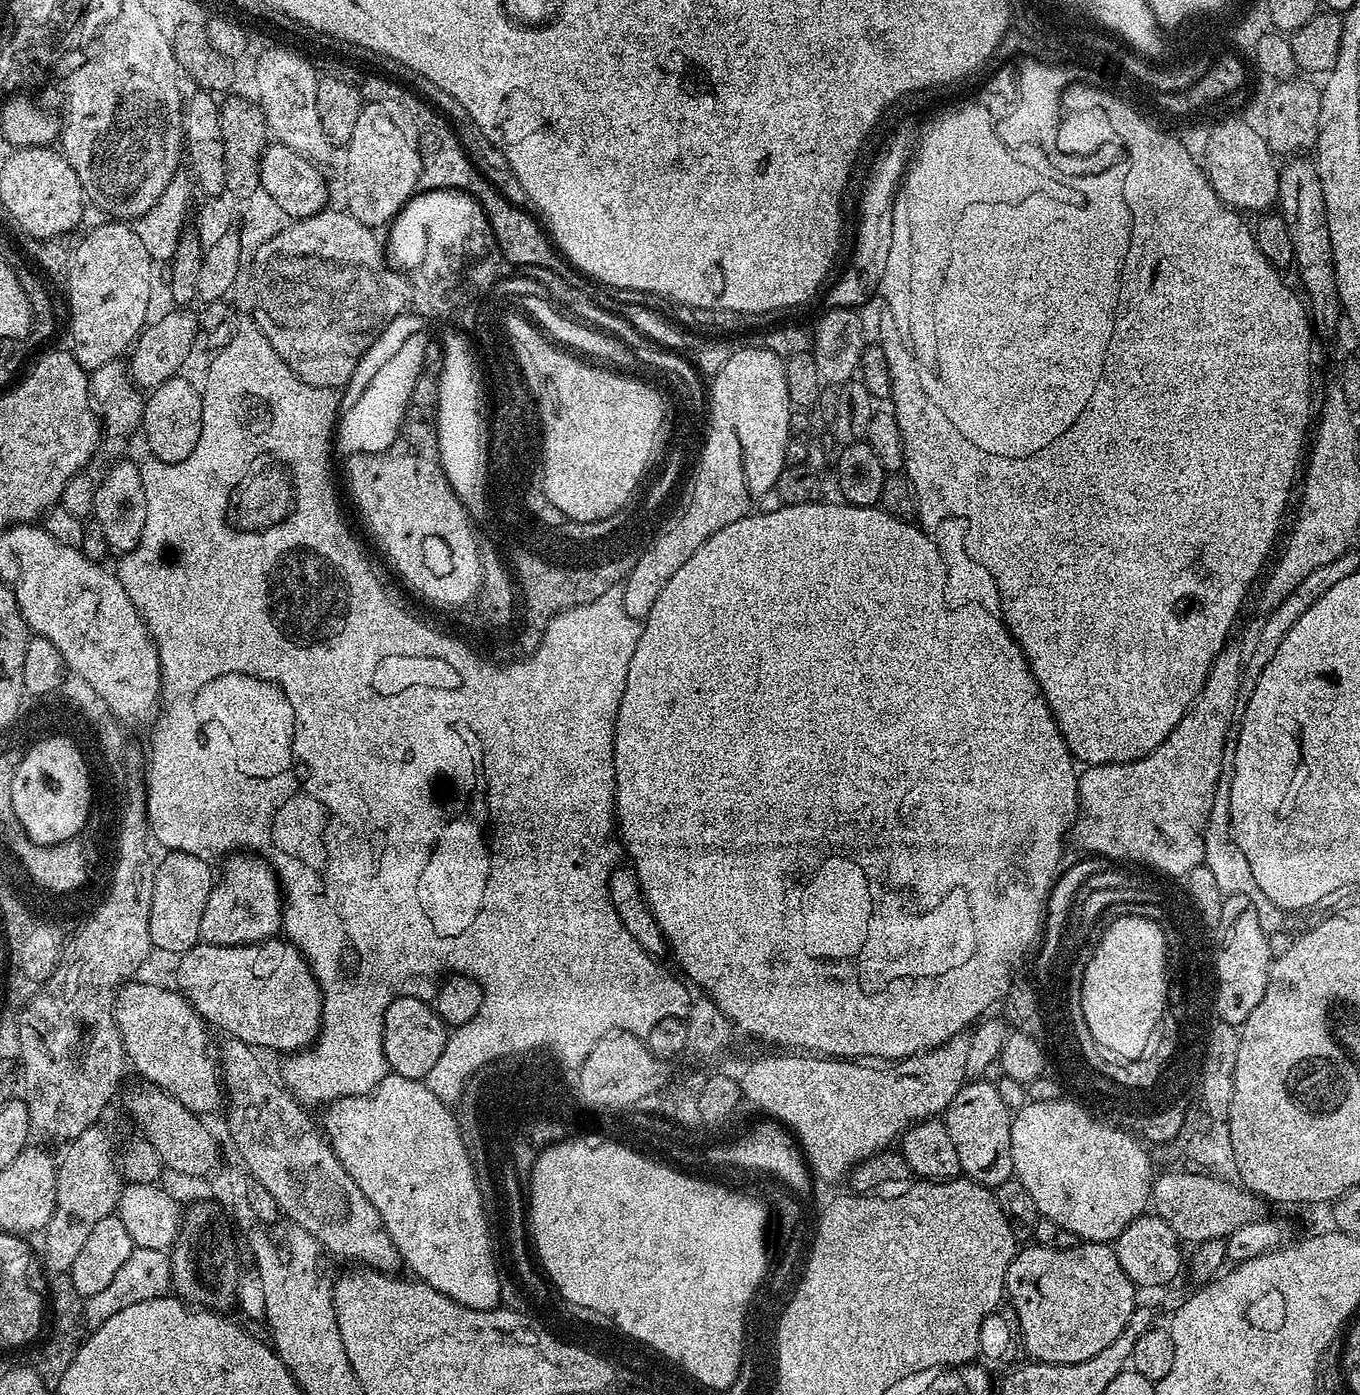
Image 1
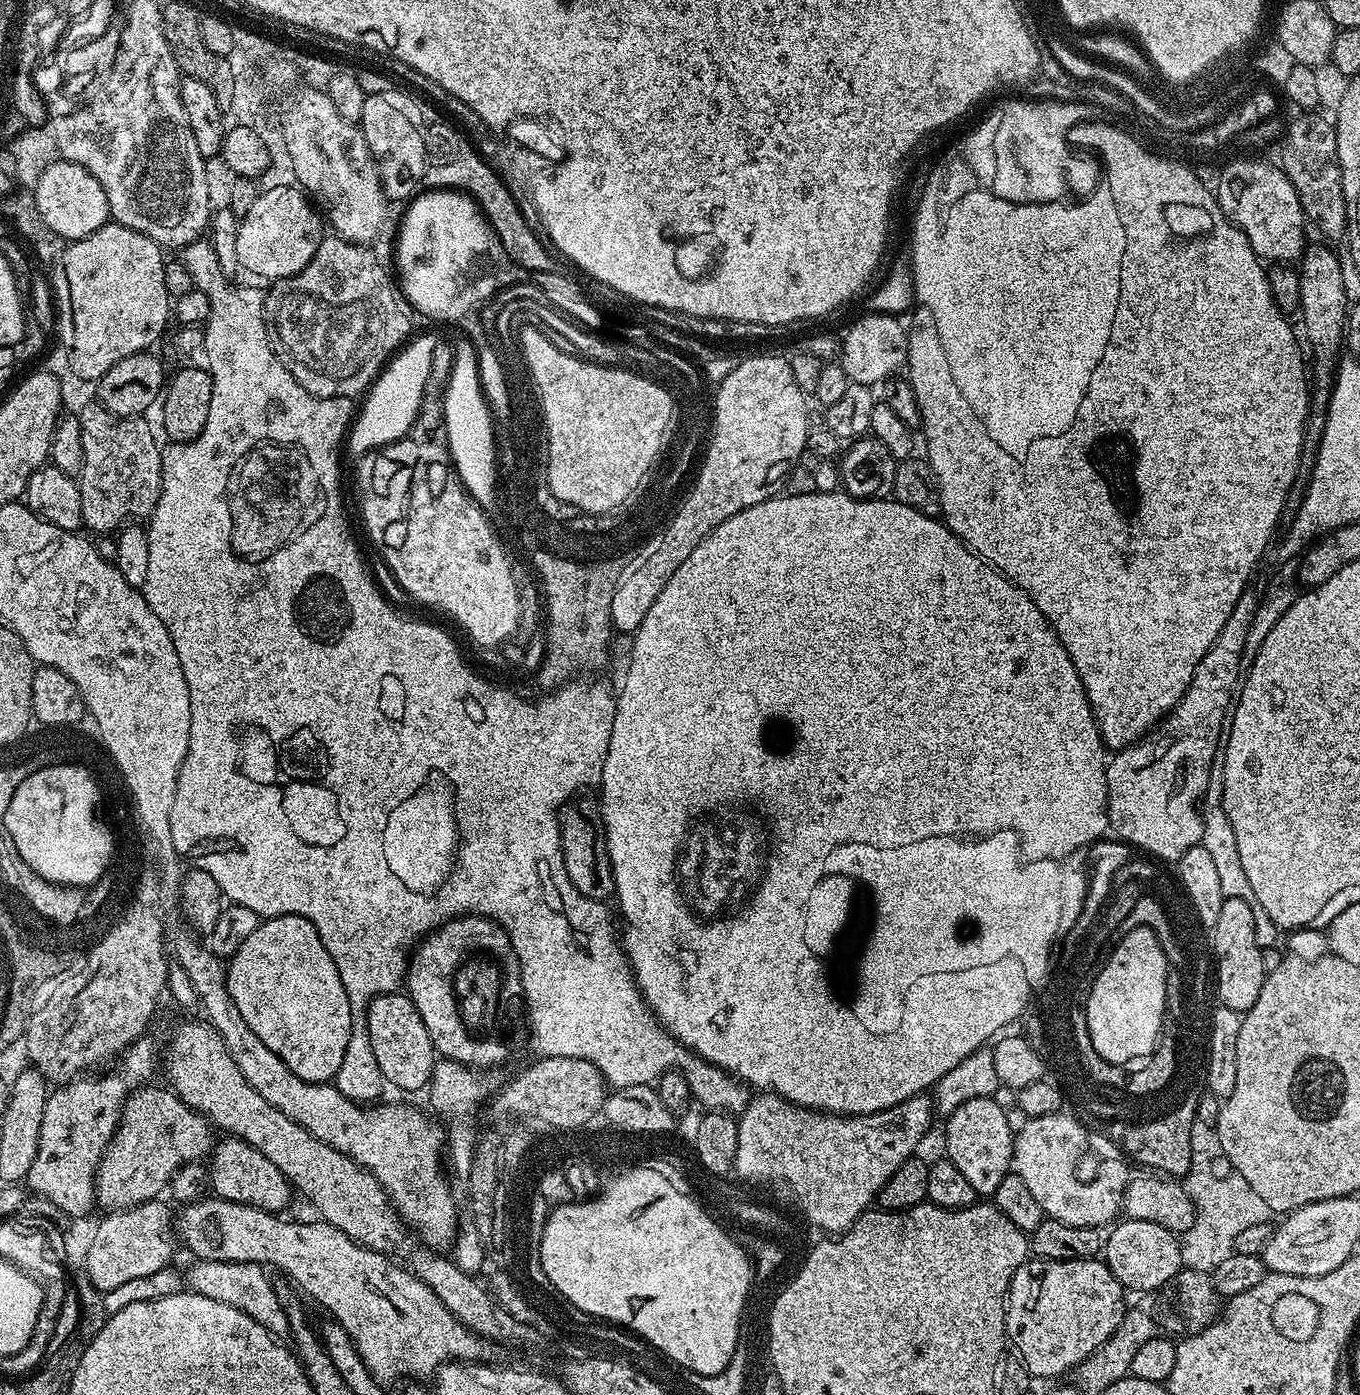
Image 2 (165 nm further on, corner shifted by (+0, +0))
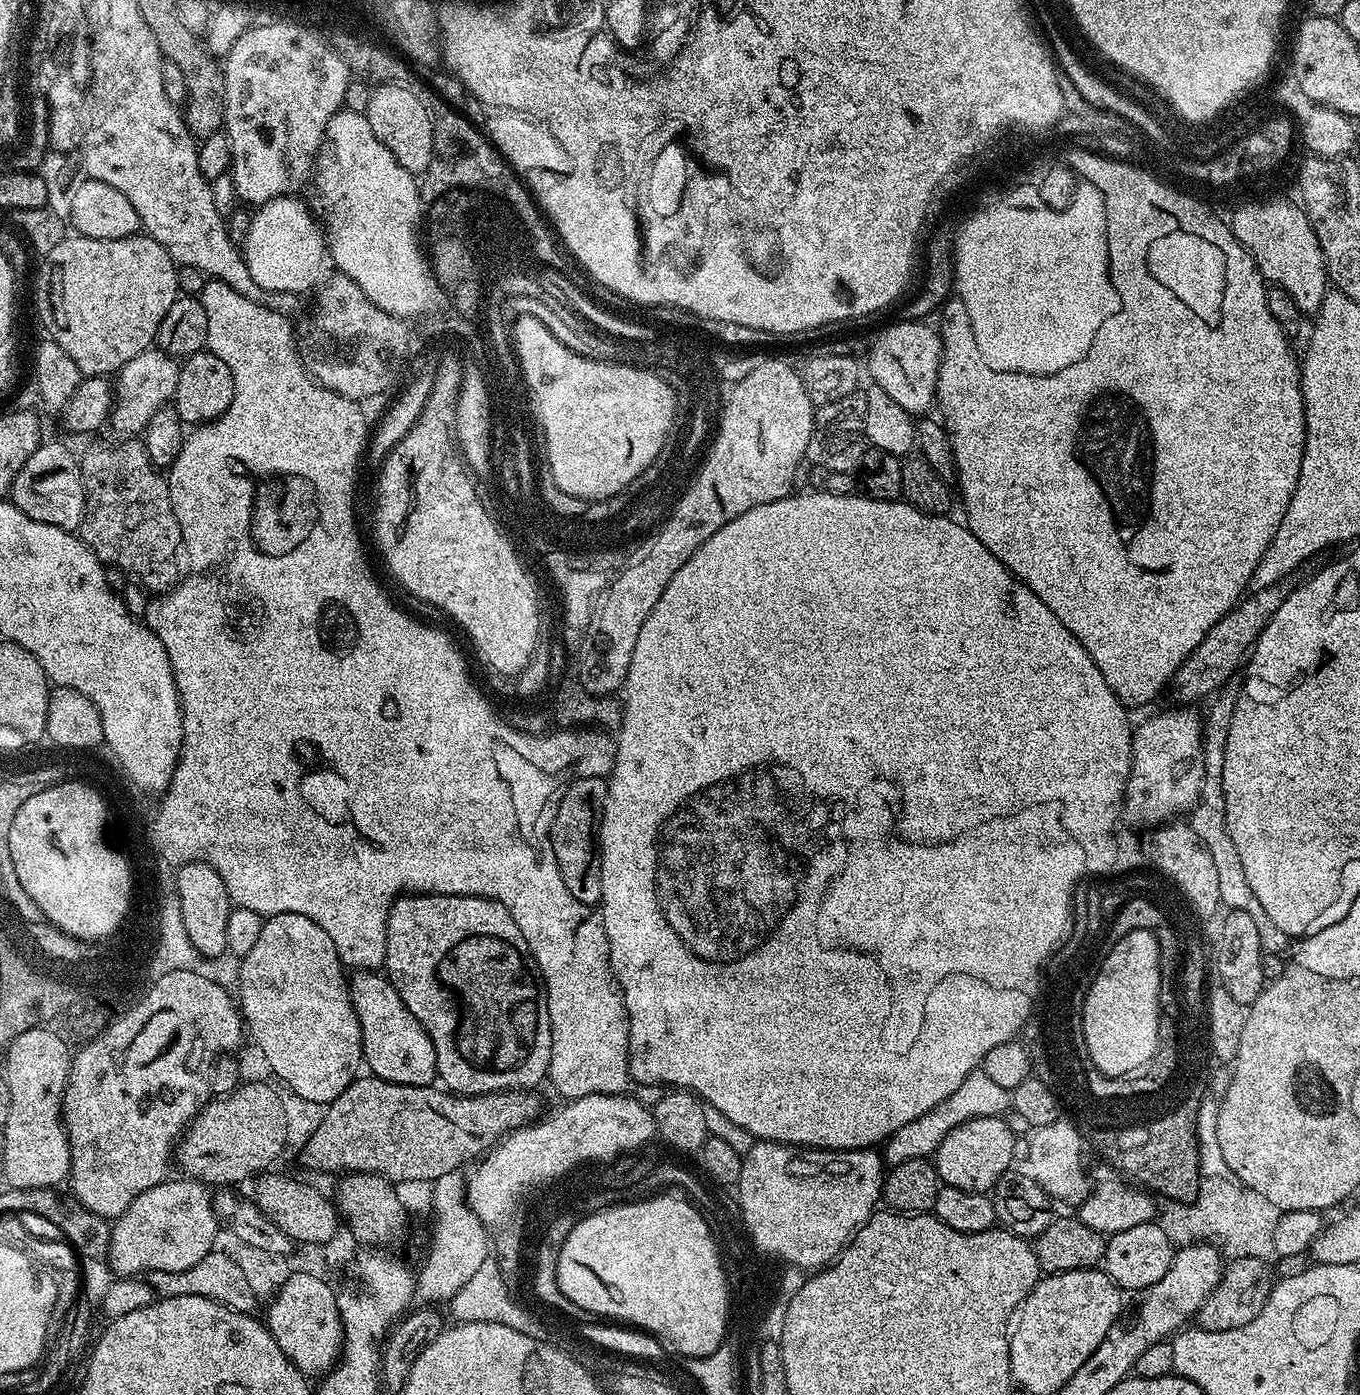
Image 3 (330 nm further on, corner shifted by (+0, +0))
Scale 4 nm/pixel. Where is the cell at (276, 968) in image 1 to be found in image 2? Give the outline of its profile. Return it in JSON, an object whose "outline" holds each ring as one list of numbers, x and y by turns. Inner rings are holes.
{"outline":[[274,916,265,919,238,946,238,950,226,964,228,973,228,989,230,998,234,998,234,1006,246,1018,246,1026,258,1034,258,1038,298,1078,307,1084,327,1084,335,1081,338,1066,342,1066,342,1057,346,1054,346,1046,352,1033,352,1007,350,998,342,986,342,978,338,974,338,966,334,966,334,958,322,946,322,938,318,938,318,930,314,930,314,922,301,916]]}

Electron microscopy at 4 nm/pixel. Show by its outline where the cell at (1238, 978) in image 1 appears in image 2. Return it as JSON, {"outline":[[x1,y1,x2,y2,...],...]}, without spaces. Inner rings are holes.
{"outline":[[1225,898,1222,910,1218,914,1218,922,1211,929,1214,934,1216,949,1220,953,1220,992,1232,1008,1240,1008,1244,1013,1258,1002,1258,994,1262,994,1266,967,1265,953,1258,946,1258,938,1254,938,1254,910,1242,898]]}

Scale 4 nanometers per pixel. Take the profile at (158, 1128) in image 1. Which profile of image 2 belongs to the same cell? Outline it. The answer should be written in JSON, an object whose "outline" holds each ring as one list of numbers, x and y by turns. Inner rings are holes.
{"outline":[[224,1138,217,1143,210,1153,210,1188,219,1199,233,1200,239,1204,249,1204,255,1208,261,1208,267,1212,283,1213,288,1199,294,1196,294,1189,287,1178,254,1146,250,1146,244,1140]]}

